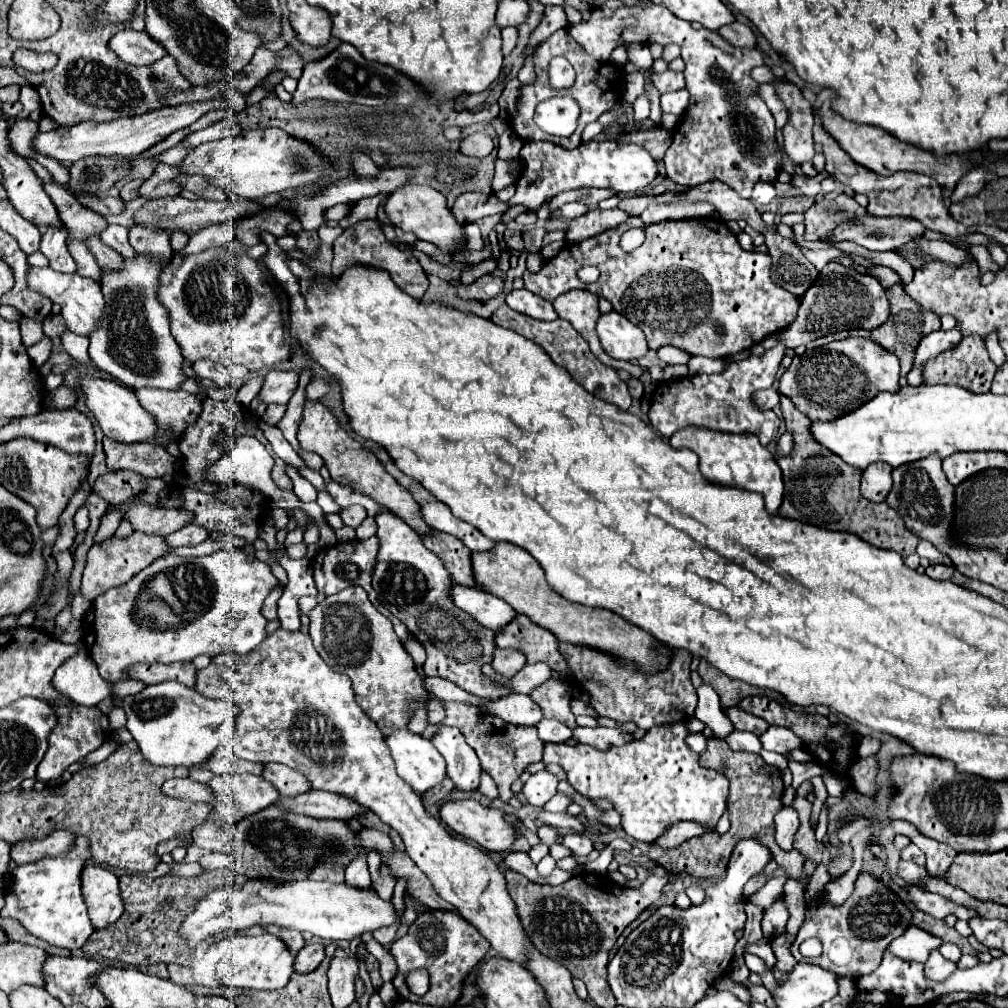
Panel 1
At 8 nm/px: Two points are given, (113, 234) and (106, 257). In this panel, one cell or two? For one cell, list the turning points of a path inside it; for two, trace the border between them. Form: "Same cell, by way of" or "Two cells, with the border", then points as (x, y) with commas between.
Two cells, with the border (100, 236), (104, 245), (114, 249), (123, 259)

